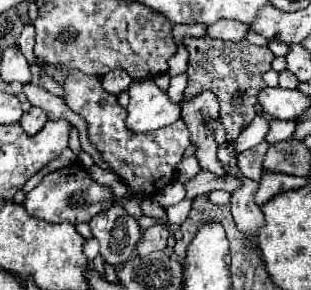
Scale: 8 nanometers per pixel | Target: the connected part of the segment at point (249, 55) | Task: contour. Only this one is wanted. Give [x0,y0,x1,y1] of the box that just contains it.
[182,36,274,142]

